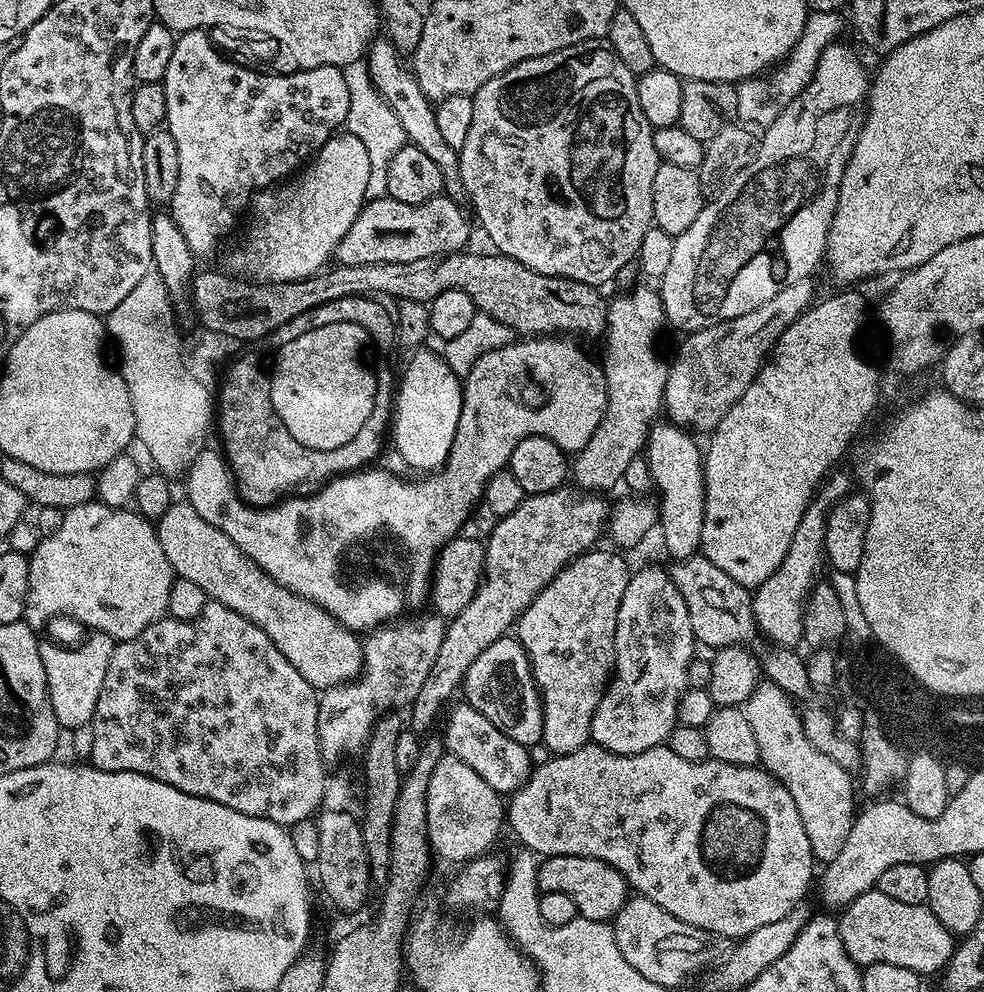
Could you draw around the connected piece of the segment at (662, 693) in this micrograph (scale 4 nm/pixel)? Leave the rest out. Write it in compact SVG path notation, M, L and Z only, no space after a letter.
M664 566L640 568L637 572L635 569L628 577L626 594L622 594L622 606L618 610L618 626L614 634L616 663L612 679L598 702L598 710L594 710L591 743L623 756L642 754L642 750L661 747L678 723L678 702L689 688L687 667L693 660L696 642L686 603L669 576L669 569Z

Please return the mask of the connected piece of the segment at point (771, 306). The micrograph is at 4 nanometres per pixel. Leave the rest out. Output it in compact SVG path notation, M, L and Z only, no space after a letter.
M812 276L802 278L786 286L786 290L778 290L770 302L762 302L762 306L750 310L750 314L738 314L738 318L687 333L676 357L668 364L663 406L666 416L668 412L667 419L693 433L711 434L718 422L726 418L730 406L746 394L776 341L807 308L812 307L817 295L813 282Z

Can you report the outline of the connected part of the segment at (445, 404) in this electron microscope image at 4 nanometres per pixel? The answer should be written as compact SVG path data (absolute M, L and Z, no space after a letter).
M416 350L411 353L412 361L399 373L398 387L395 389L394 411L390 425L390 440L396 443L396 452L412 468L421 468L421 473L428 474L443 468L448 461L450 446L454 442L454 434L458 430L458 418L462 414L464 386L461 377L450 370L443 355L439 351L424 352Z

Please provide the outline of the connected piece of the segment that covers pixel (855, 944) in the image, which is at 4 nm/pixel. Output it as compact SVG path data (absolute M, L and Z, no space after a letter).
M870 891L854 898L839 913L840 937L846 954L856 964L889 964L906 966L921 974L939 973L948 964L948 959L956 951L957 937L932 913L927 903L907 904L889 898L887 894Z

